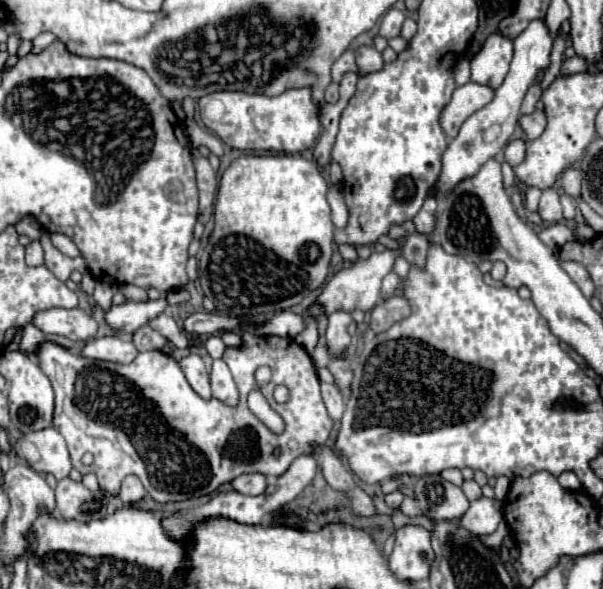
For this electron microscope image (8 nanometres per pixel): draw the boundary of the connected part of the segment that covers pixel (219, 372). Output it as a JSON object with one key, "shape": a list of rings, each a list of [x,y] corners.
{"shape":[[[215,360],[213,362],[213,368],[211,368],[211,390],[213,390],[213,396],[219,398],[225,404],[235,406],[237,400],[239,400],[237,386],[235,386],[233,376],[231,376],[231,372],[229,372],[229,368],[227,368],[227,364],[223,360]]]}

